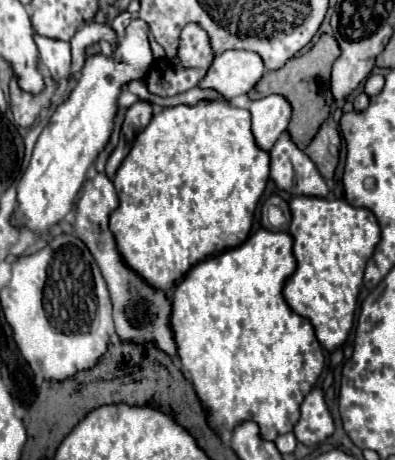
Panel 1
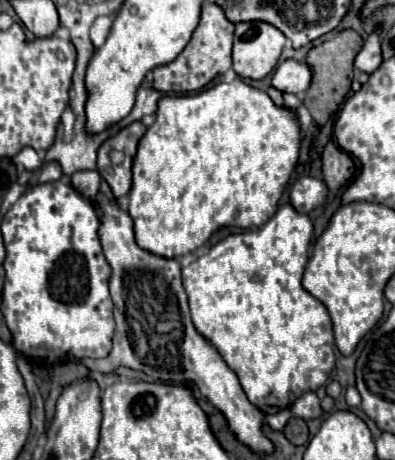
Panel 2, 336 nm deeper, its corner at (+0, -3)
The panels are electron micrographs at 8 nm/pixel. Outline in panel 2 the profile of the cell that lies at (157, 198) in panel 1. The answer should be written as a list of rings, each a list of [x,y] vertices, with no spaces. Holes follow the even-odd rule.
[[[236,77],[230,83],[216,83],[196,95],[162,97],[156,121],[138,143],[132,165],[132,191],[128,213],[134,221],[136,241],[142,249],[160,257],[182,257],[202,247],[220,227],[260,227],[278,207],[288,179],[298,163],[302,125],[298,111],[278,107],[268,93]]]

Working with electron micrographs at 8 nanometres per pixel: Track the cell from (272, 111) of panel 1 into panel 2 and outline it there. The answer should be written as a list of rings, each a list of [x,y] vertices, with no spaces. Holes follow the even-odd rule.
[[[296,59],[282,61],[272,75],[272,85],[284,93],[306,91],[310,87],[310,81],[312,81],[310,65],[306,61],[296,61]]]

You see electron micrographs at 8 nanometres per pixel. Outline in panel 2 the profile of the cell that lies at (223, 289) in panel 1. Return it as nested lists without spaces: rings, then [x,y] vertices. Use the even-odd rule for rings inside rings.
[[[286,203],[262,227],[224,237],[212,245],[208,253],[182,269],[194,327],[220,351],[222,359],[238,375],[250,403],[266,415],[290,407],[308,389],[316,391],[322,387],[334,367],[330,315],[326,307],[302,287],[312,231],[312,219]]]

